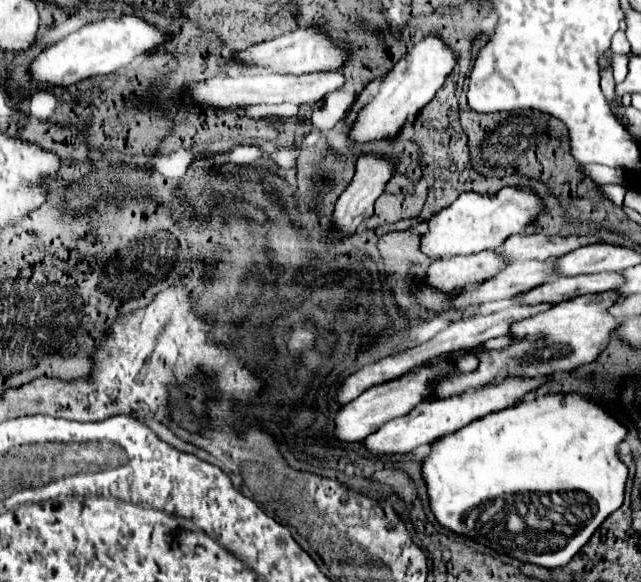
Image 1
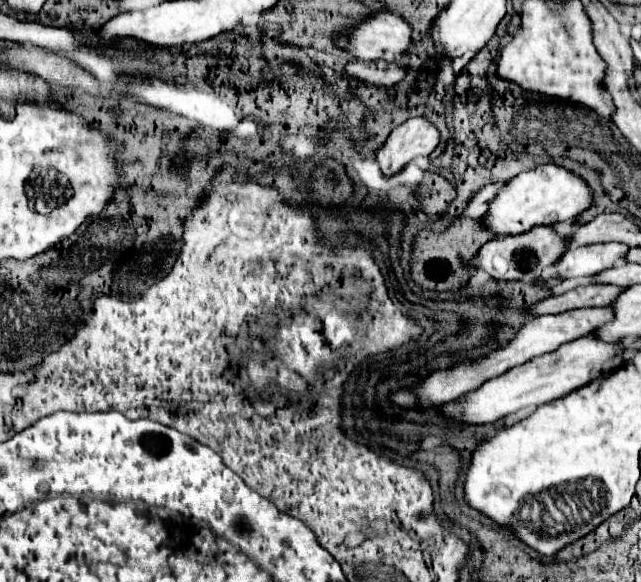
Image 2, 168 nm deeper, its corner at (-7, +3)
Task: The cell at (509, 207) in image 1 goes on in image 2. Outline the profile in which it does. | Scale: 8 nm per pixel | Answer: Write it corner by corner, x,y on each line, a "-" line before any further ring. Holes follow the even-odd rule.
554,163
538,165
532,171
516,175
492,201
490,209
484,217
484,223
492,229
496,237
500,235
520,235
536,225
552,225
558,221
572,221
582,211
590,209
594,203
594,191
588,187
588,183

